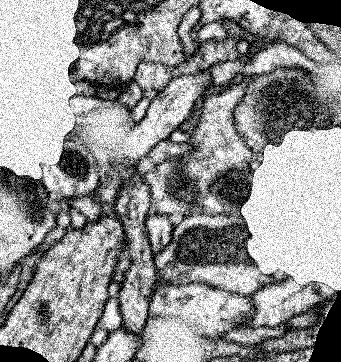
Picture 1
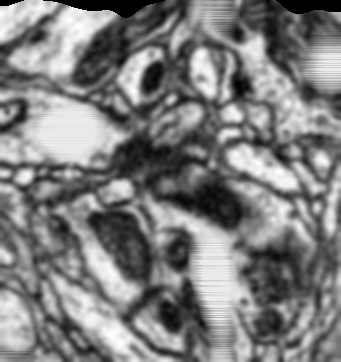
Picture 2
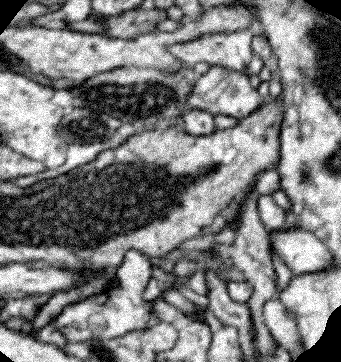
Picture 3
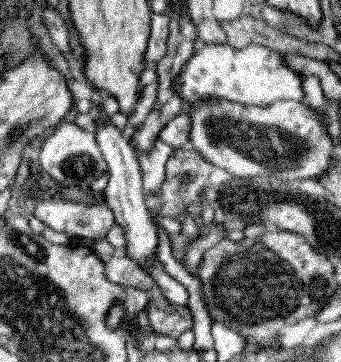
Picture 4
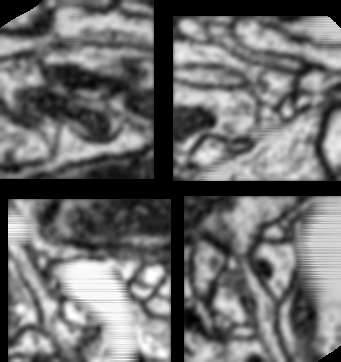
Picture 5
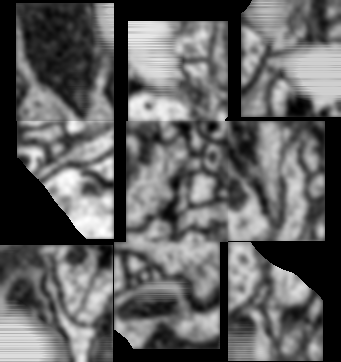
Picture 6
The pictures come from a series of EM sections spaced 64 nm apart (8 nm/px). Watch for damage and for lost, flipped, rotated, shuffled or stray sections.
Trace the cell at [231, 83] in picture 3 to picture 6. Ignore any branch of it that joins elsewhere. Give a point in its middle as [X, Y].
[243, 229]

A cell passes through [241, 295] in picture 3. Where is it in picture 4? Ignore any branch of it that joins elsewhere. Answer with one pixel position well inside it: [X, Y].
[87, 222]

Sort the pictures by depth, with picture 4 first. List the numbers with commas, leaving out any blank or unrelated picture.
4, 1, 2, 5, 6, 3

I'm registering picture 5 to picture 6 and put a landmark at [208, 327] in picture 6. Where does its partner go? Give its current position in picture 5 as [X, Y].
[337, 172]

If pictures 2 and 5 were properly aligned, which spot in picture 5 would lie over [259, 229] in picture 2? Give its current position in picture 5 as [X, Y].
[78, 219]

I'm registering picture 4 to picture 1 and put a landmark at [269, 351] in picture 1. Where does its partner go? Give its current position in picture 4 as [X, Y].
[323, 56]

